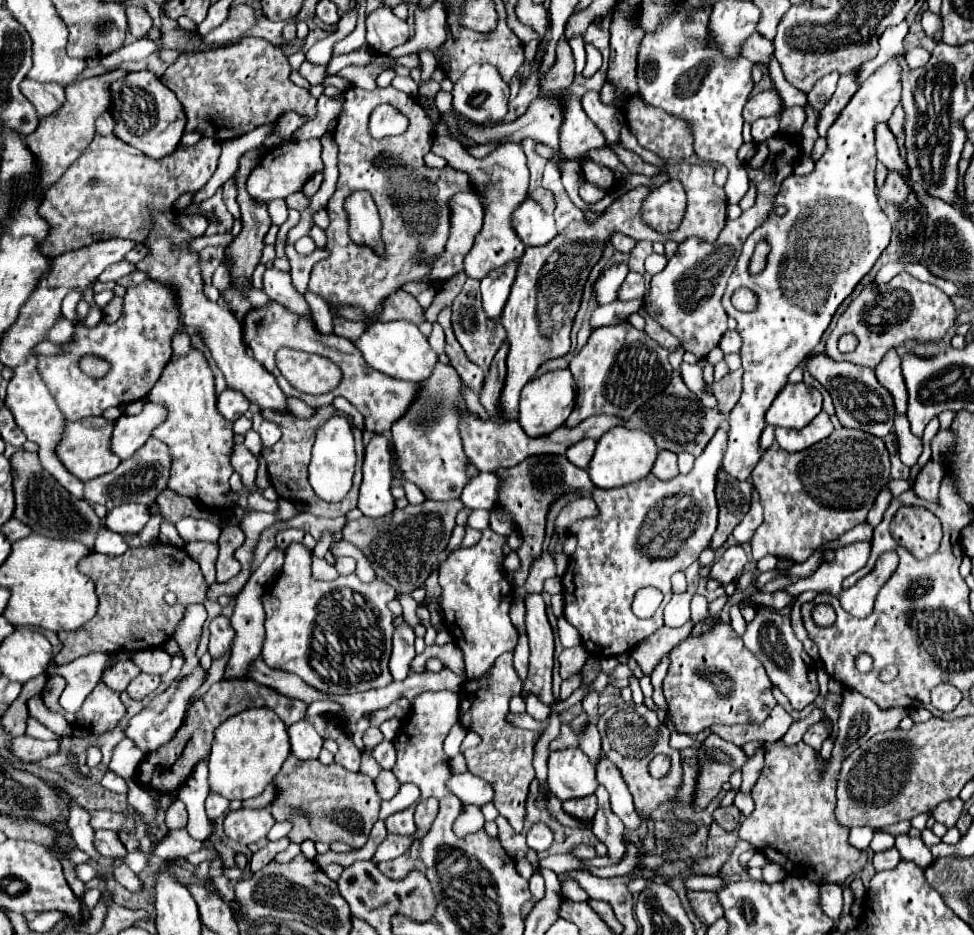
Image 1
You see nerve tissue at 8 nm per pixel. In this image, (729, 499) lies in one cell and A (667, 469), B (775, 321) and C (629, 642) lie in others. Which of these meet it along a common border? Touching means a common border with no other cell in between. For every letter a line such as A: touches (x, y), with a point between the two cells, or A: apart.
A: apart
B: touches (733, 477)
C: touches (717, 506)

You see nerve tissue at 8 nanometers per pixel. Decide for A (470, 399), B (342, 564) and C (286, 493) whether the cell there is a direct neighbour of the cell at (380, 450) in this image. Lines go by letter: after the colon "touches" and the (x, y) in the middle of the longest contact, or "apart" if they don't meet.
A: apart
B: apart
C: touches (362, 476)

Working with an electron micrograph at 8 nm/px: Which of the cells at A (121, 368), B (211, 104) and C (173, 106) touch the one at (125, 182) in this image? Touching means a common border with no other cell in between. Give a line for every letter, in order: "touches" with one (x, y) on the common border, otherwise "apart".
A: touches (175, 290)
B: touches (212, 139)
C: touches (164, 156)

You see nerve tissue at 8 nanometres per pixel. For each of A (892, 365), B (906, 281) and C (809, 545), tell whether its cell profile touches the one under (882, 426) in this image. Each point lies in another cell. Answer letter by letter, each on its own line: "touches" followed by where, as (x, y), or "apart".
A: touches (881, 384)
B: touches (848, 362)
C: touches (863, 430)

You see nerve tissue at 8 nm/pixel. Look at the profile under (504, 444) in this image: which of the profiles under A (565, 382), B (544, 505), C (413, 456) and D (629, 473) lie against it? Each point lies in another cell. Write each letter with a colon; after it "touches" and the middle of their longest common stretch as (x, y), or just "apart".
A: touches (538, 436)
B: touches (526, 458)
C: touches (460, 436)
D: touches (608, 430)

